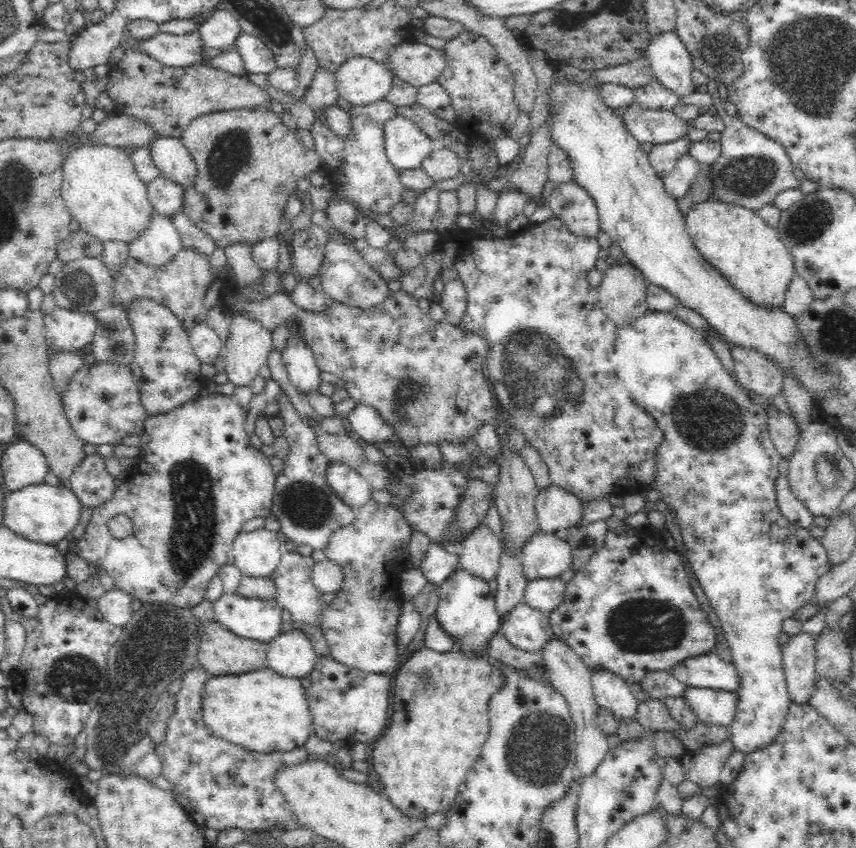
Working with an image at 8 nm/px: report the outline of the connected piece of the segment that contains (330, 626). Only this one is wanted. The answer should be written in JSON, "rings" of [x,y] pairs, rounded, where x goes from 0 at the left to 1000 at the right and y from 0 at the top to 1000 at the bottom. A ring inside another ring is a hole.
{"rings":[[[438,588],[423,596],[416,601],[414,618],[390,626],[386,632],[379,652],[381,659],[398,667],[402,673],[402,686],[397,700],[384,712],[374,726],[375,742],[380,748],[388,774],[395,782],[419,791],[438,792],[456,796],[467,783],[465,768],[465,729],[470,724],[470,703],[466,693],[467,677],[474,672],[470,658],[471,647],[479,640],[481,623],[470,605],[457,594],[446,594]]]}

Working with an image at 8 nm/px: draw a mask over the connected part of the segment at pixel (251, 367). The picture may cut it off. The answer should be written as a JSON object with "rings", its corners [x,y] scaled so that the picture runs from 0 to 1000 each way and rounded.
{"rings":[[[271,370],[271,382],[259,416],[263,421],[263,439],[268,449],[276,456],[291,454],[293,448],[303,443],[301,436],[312,429],[318,408],[317,392],[304,380],[282,370]]]}

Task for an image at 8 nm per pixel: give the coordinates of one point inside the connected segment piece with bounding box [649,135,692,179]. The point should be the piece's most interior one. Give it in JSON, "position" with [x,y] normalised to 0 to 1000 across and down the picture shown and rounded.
{"position":[773,185]}

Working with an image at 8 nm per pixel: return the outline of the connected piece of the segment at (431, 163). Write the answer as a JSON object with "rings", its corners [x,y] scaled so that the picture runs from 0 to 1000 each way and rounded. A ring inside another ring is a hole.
{"rings":[[[507,172],[494,190],[492,198],[509,216],[527,211],[539,203],[540,190],[535,183],[518,172]]]}

